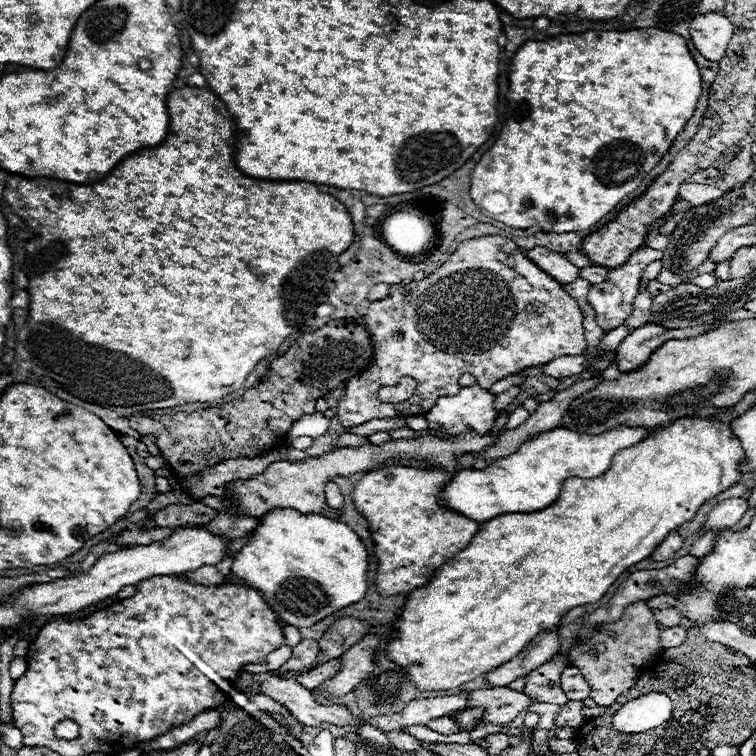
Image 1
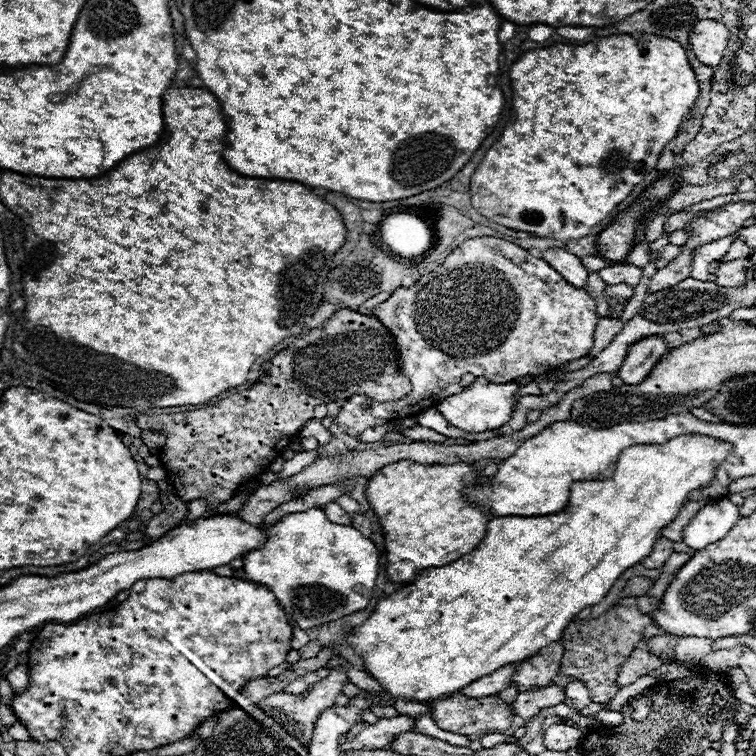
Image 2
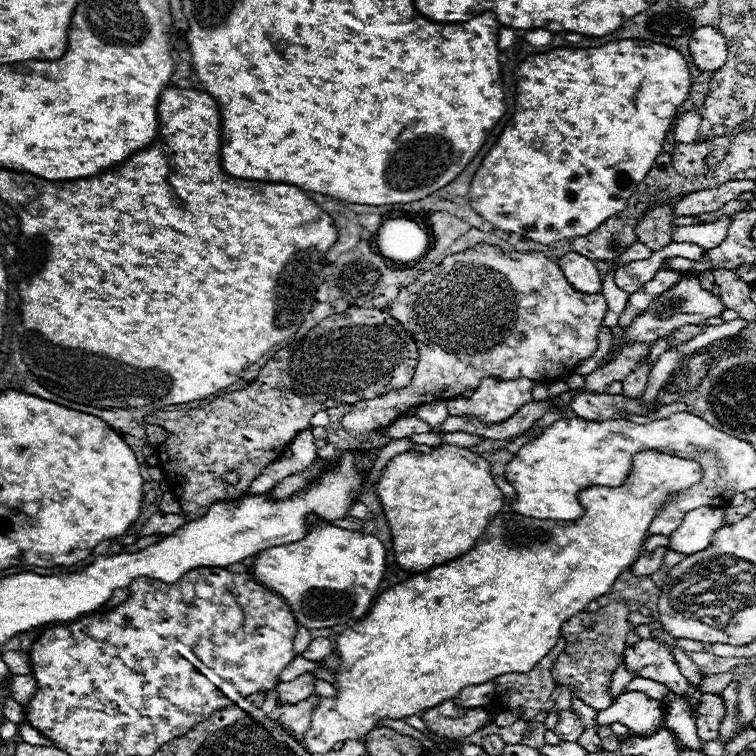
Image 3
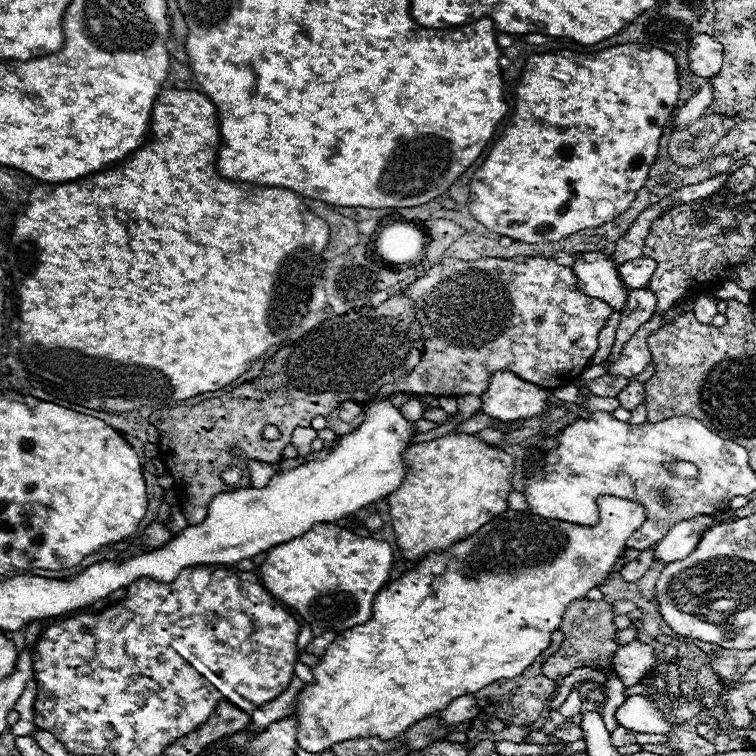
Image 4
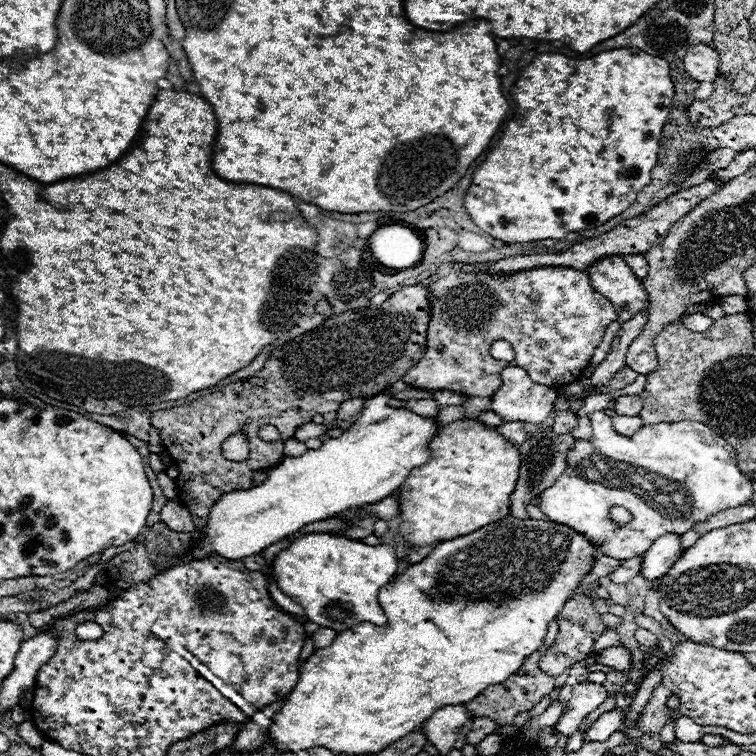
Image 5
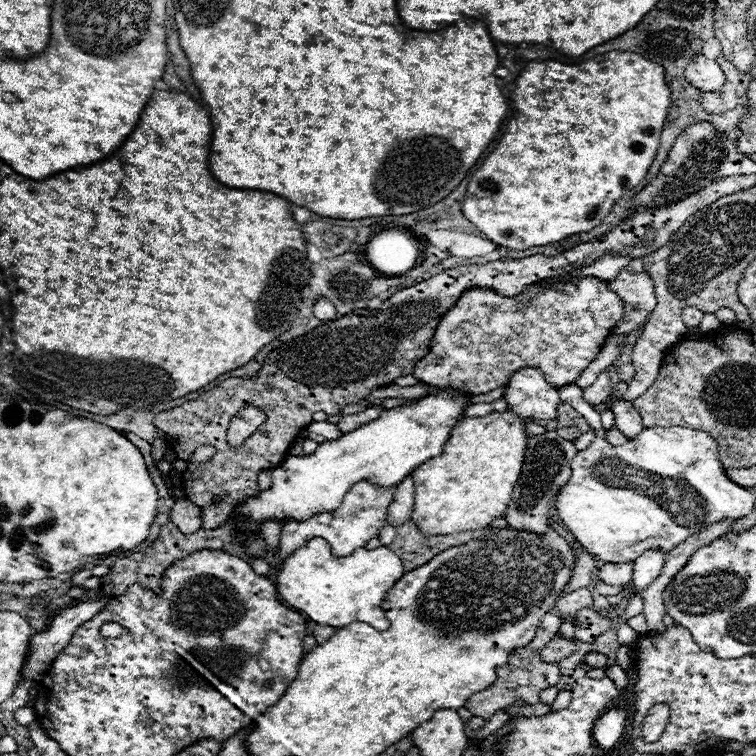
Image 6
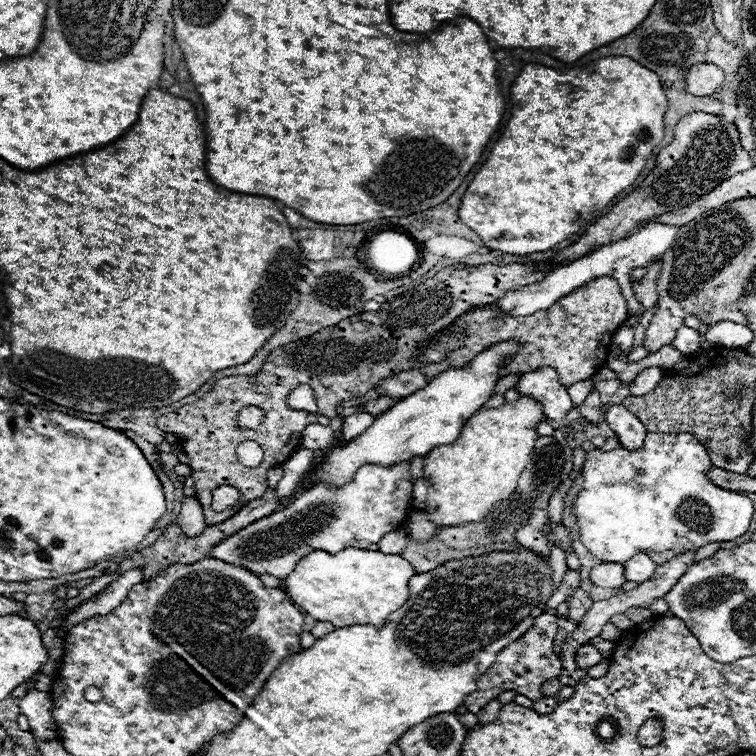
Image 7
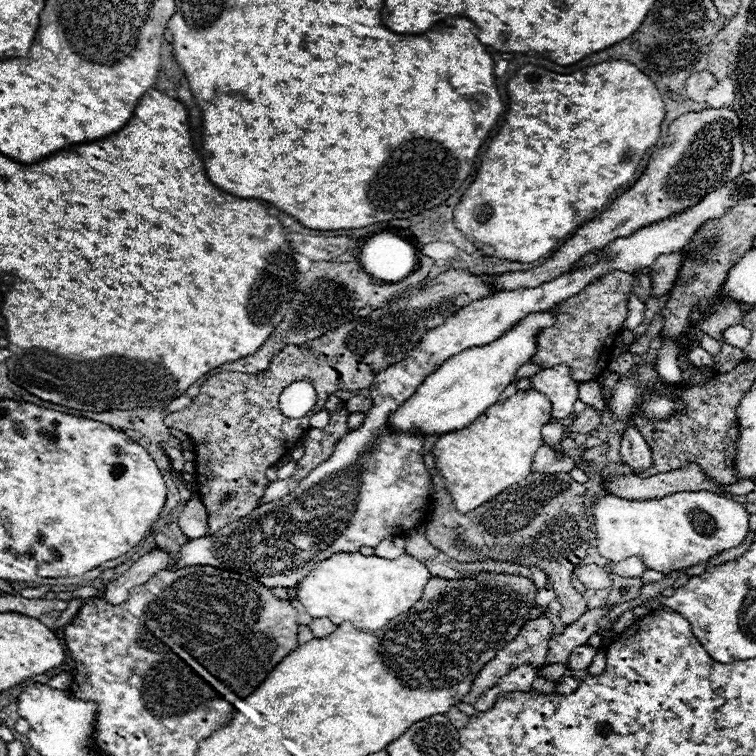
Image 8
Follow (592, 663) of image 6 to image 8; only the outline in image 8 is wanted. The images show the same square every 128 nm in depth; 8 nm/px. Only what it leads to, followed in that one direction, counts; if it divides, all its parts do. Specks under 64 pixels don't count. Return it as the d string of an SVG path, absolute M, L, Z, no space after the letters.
M578 646L568 658L568 670L586 670L592 664L592 658L598 650L592 646Z

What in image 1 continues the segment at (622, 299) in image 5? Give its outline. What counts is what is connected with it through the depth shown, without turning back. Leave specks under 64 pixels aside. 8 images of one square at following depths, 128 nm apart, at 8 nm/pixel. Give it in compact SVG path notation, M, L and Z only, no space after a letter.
M536 246L526 252L526 256L538 264L542 270L546 270L554 280L560 280L562 284L570 284L580 278L580 268L574 266L570 260L564 258L564 254L552 252L544 246Z

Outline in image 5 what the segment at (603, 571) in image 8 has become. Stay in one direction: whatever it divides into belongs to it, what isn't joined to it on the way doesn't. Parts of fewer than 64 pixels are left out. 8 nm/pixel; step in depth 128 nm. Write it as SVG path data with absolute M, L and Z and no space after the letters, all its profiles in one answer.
M634 558L634 560L628 560L628 562L622 562L614 572L608 574L608 578L616 584L626 584L630 582L634 576L640 574L640 564L642 564L642 558Z

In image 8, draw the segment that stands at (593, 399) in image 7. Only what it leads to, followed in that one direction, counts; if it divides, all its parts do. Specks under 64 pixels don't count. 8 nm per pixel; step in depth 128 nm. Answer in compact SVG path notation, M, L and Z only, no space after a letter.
M586 406L586 410L584 410L580 416L576 416L576 418L572 420L572 424L568 426L568 432L588 434L588 432L596 430L598 426L600 426L600 416L596 414L596 410L594 410L594 408Z

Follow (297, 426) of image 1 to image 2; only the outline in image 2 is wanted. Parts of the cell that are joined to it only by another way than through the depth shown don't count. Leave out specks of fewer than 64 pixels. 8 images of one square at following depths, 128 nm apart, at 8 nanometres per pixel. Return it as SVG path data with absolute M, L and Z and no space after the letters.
M308 420L298 432L298 438L308 438L308 436L314 436L320 442L320 446L324 446L330 440L330 430L326 430L318 420Z

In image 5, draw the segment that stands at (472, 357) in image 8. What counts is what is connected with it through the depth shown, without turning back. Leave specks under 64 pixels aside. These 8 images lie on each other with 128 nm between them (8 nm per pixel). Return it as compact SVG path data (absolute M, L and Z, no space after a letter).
M388 394L368 398L358 422L354 422L340 438L328 438L318 450L308 450L302 456L284 456L280 464L268 470L268 478L264 484L222 496L222 500L218 500L218 504L214 504L210 512L208 526L200 530L198 546L186 556L186 560L200 560L210 554L220 554L228 560L242 560L246 556L260 554L266 546L294 534L306 524L334 518L338 516L338 512L350 510L354 506L380 502L382 498L396 492L408 478L412 468L422 466L430 460L430 442L438 434L440 426L436 422L436 416L424 418L406 408L390 408L386 404L388 400Z

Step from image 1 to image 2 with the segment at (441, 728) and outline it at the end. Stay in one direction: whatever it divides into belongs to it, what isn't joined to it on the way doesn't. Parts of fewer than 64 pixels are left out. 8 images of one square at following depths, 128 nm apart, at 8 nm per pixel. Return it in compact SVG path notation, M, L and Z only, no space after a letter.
M454 694L432 704L432 720L436 726L460 736L486 734L488 730L506 730L512 716L514 714L510 712L510 706L504 704L496 694L482 700Z

